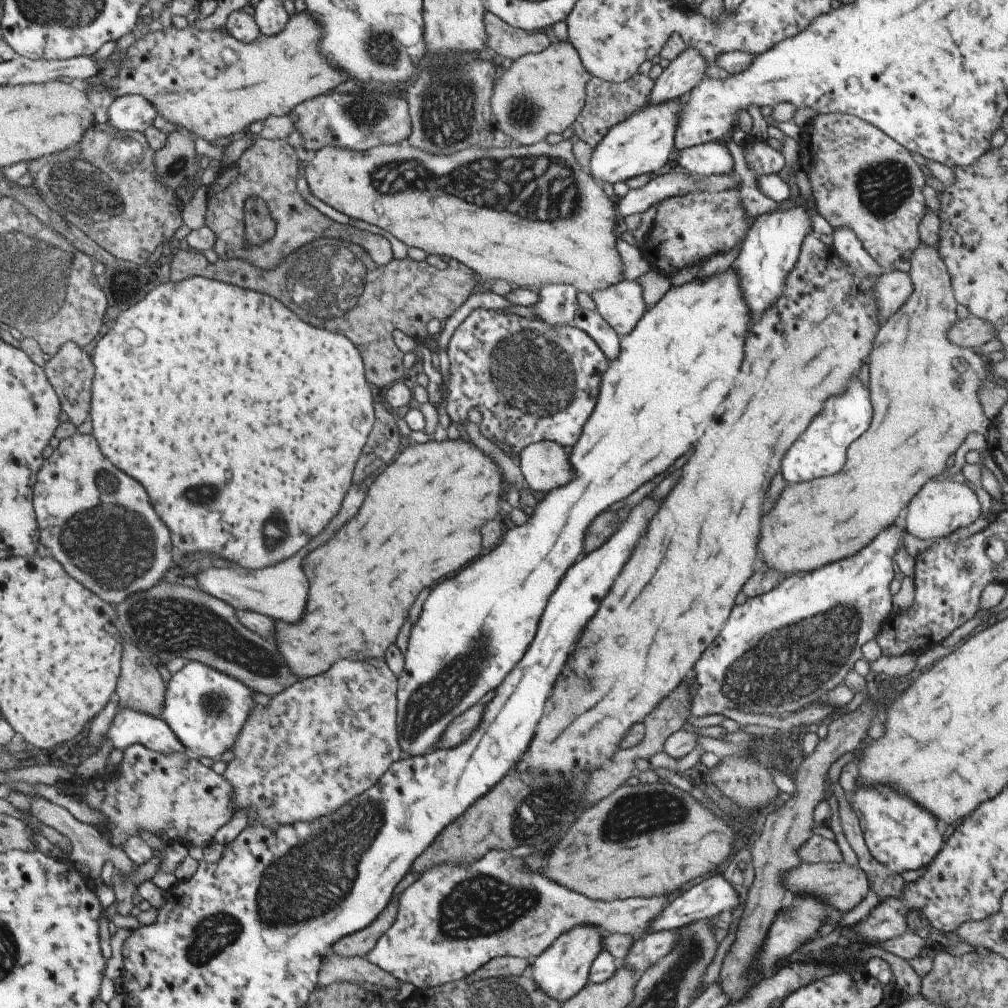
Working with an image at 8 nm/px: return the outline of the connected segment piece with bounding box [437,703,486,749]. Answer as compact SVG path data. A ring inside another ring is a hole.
M476 704L458 716L445 731L437 748L452 749L471 738L473 731L481 724L486 704Z

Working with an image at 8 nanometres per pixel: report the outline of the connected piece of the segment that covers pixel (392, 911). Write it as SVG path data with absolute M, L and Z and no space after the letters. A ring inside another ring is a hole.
M392 896L391 902L372 924L355 934L340 938L327 955L333 952L340 957L366 957L376 942L393 926L398 908L398 897L394 899Z

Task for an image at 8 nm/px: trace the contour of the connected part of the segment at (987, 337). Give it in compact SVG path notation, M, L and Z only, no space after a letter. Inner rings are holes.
M970 314L966 320L955 321L946 332L946 337L954 345L977 350L982 344L996 338L996 330L990 322Z

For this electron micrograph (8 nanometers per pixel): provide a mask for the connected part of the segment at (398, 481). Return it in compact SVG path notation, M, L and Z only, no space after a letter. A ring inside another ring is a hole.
M463 432L459 440L449 440L448 438L442 442L432 440L426 442L426 444L414 444L414 446L402 448L396 460L386 466L382 474L376 476L376 480L370 484L368 496L366 496L364 504L360 506L358 514L354 518L350 518L334 534L334 538L328 544L324 544L318 550L310 552L302 560L302 570L310 578L310 592L308 592L308 604L306 604L304 620L300 620L298 624L284 624L280 620L274 622L274 628L276 628L274 630L274 640L276 640L276 646L278 646L289 672L298 679L308 679L323 674L338 661L338 648L340 648L340 658L346 658L350 661L364 661L371 657L383 659L386 646L390 646L396 640L396 636L398 636L398 632L404 624L404 618L408 616L408 610L410 610L412 602L416 600L416 596L420 594L420 590L434 584L434 580L438 582L440 578L456 572L458 568L462 568L464 564L468 564L472 558L476 558L480 554L480 548L482 548L480 546L482 544L480 528L486 520L496 518L496 514L500 510L500 494L502 494L502 486L505 486L503 476L504 474L500 473L498 466L488 456L484 455Z

